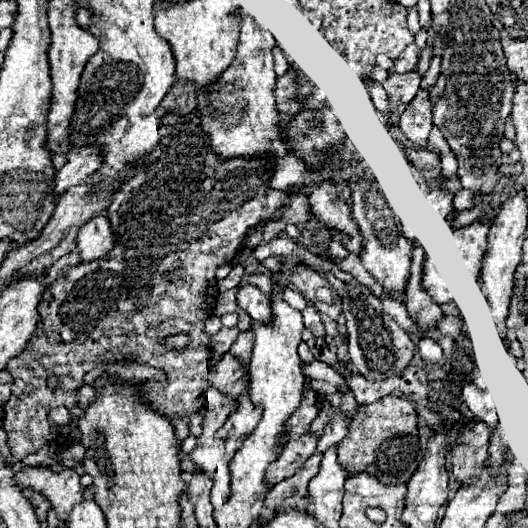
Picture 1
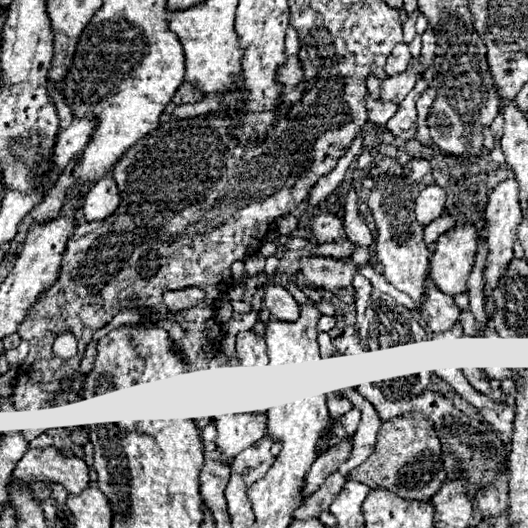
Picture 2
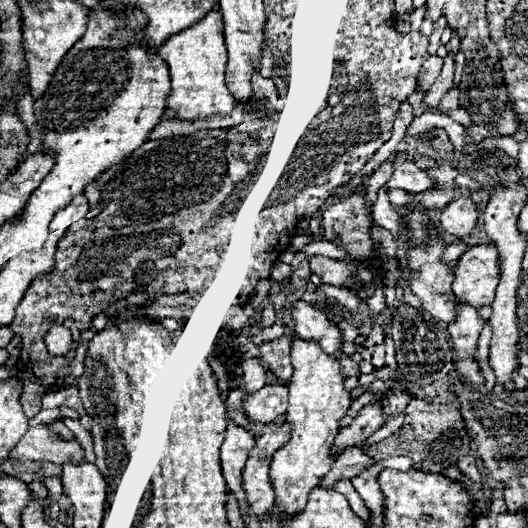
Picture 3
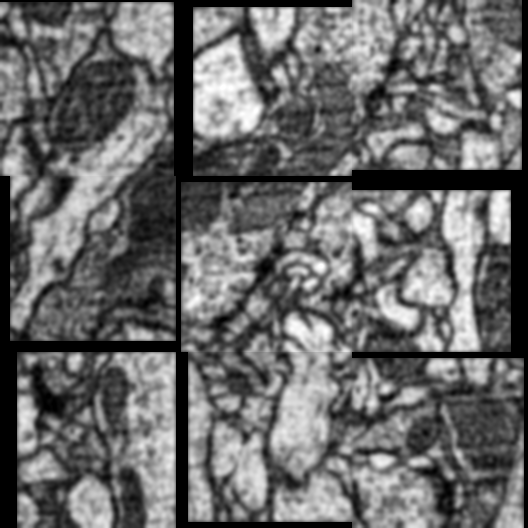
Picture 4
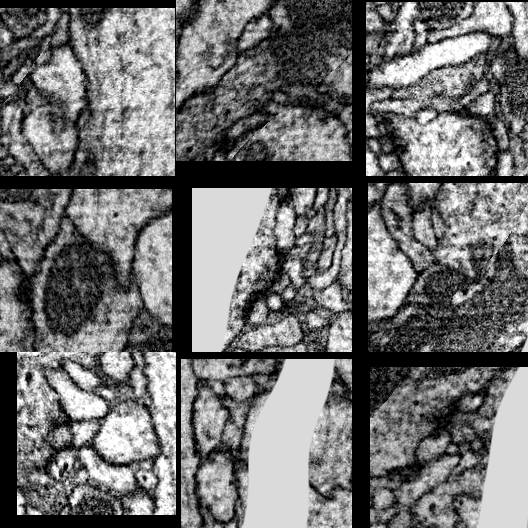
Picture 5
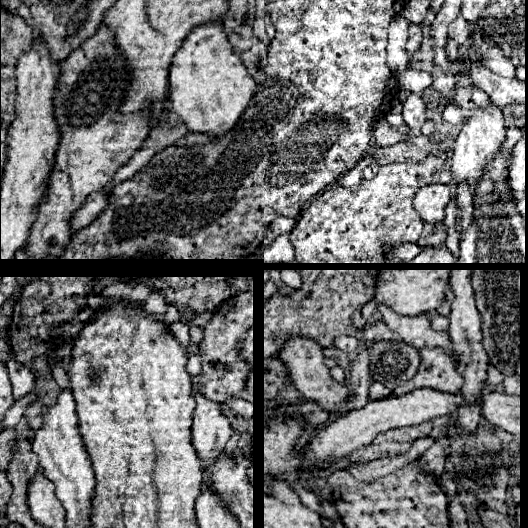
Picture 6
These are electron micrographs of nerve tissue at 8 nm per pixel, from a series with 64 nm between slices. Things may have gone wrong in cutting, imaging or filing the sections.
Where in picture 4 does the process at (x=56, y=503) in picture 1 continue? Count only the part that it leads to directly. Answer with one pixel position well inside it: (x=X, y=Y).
(x=45, y=467)

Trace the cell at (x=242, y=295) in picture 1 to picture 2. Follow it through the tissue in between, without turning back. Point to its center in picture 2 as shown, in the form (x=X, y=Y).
(x=284, y=307)

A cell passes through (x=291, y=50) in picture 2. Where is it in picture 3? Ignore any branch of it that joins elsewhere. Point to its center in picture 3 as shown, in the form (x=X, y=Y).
(x=266, y=60)

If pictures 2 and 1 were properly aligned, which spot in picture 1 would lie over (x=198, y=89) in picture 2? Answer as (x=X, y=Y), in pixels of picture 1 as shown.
(x=185, y=96)

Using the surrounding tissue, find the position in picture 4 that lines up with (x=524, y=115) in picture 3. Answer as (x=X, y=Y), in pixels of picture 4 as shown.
(x=498, y=97)

